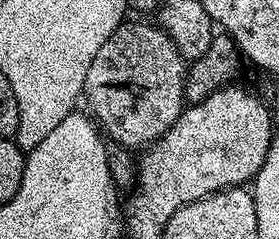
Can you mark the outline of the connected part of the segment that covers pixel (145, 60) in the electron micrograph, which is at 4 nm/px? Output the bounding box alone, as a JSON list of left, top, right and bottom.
[82,19,188,151]

